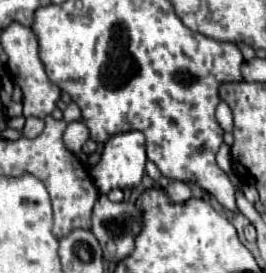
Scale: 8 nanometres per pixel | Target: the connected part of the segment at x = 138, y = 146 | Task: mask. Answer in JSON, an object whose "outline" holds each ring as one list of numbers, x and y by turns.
{"outline":[[126,131,112,135,102,151,100,163,90,171,100,193,114,187,126,189,142,181,146,165,144,135,140,131]]}

